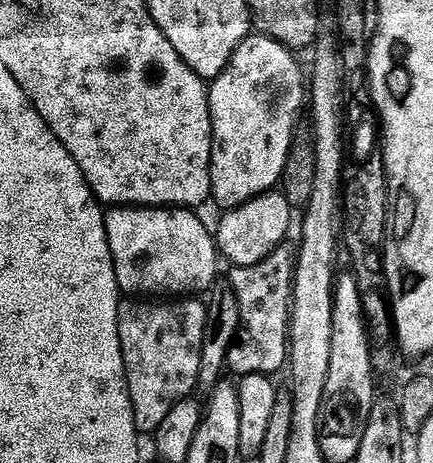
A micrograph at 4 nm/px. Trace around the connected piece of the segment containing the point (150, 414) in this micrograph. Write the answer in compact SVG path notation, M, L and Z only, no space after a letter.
M125 299L122 300L121 304L117 306L117 326L119 327L119 343L121 344L121 350L123 351L123 363L125 364L125 383L129 387L129 398L131 399L131 407L133 408L133 414L135 415L135 423L137 424L138 434L145 435L145 433L149 433L149 435L156 434L157 428L163 423L163 419L167 419L167 415L172 411L172 409L178 405L179 402L192 398L194 396L194 389L196 387L197 380L199 379L199 369L200 369L200 359L203 355L203 347L204 347L204 337L205 332L207 331L208 325L208 308L206 302L201 299L173 299L168 303L161 303L165 305L156 305L156 300L153 299Z

